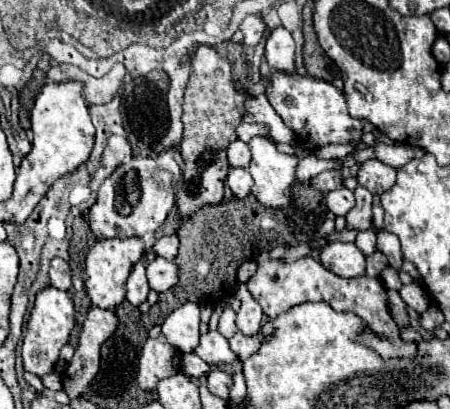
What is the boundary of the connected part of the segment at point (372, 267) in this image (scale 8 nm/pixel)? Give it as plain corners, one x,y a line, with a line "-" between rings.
374,251
372,255
366,255
366,273
356,279
344,279
340,275
334,275
332,271
326,271
320,261
314,257
302,257
294,263
282,263
280,259
272,261
266,255
256,259
258,271
248,279
246,287
252,293
252,297
262,305
264,315
268,317
264,325
264,333
272,333
274,321
290,311
292,307
308,301
324,301
328,303
334,311
352,311
358,315
366,327
366,331
360,331
356,335
356,343
364,343
366,347
372,347
382,359
390,357
416,357
418,355
418,345
414,341
404,341
400,337
400,327
392,319
388,311
388,297
386,297
386,287
380,279
380,273
384,267
388,267
388,259
384,259
384,253

